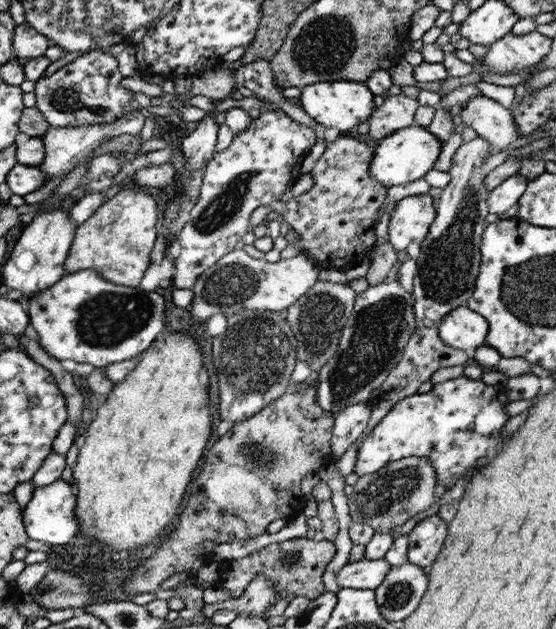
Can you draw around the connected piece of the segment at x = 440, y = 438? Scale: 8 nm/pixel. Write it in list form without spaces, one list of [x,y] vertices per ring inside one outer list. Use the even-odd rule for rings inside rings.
[[[464,374],[442,383],[434,384],[430,391],[415,394],[395,403],[388,414],[363,439],[355,462],[358,476],[374,474],[394,461],[408,457],[426,457],[436,469],[438,484],[453,488],[455,482],[468,472],[472,476],[486,466],[510,442],[510,435],[503,435],[502,428],[510,418],[506,406],[510,403],[504,385],[487,385],[481,379],[470,379]]]

